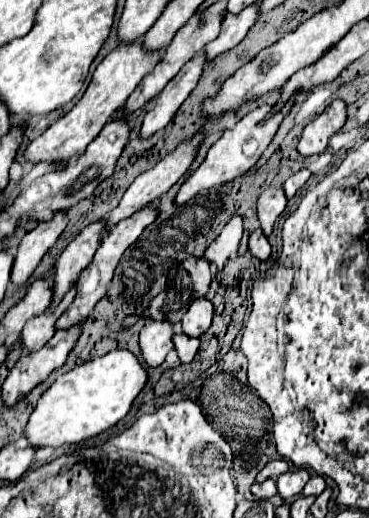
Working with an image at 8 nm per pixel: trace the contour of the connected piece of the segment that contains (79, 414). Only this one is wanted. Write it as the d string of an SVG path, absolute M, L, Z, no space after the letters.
M115 349L103 357L95 357L73 367L41 395L29 417L25 435L33 447L59 447L63 443L79 443L117 425L131 409L137 395L149 381L147 367L127 349Z

